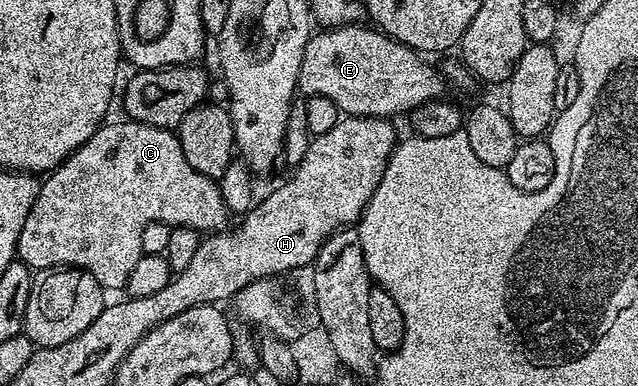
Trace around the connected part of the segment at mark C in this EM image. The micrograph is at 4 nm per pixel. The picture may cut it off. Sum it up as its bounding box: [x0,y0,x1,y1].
[16,120,227,291]

